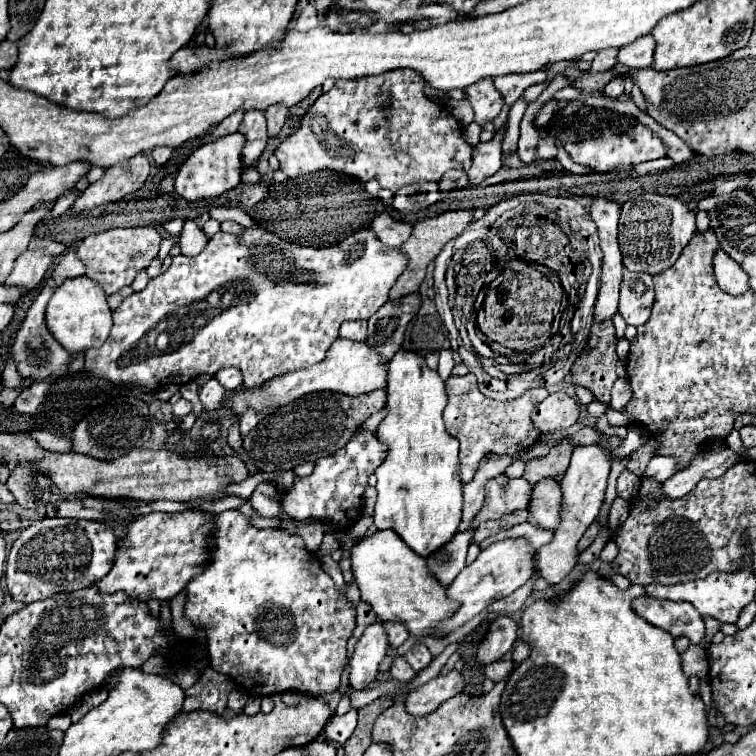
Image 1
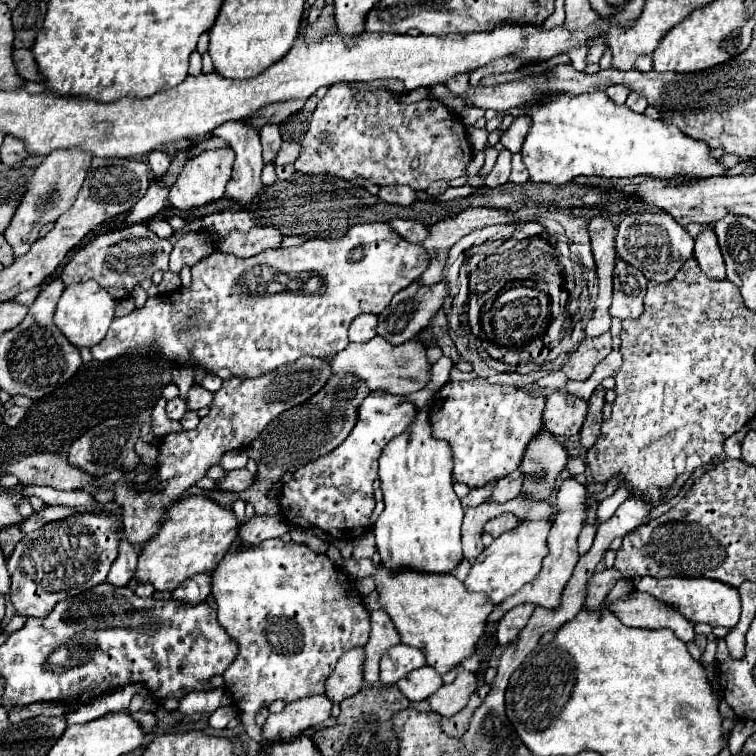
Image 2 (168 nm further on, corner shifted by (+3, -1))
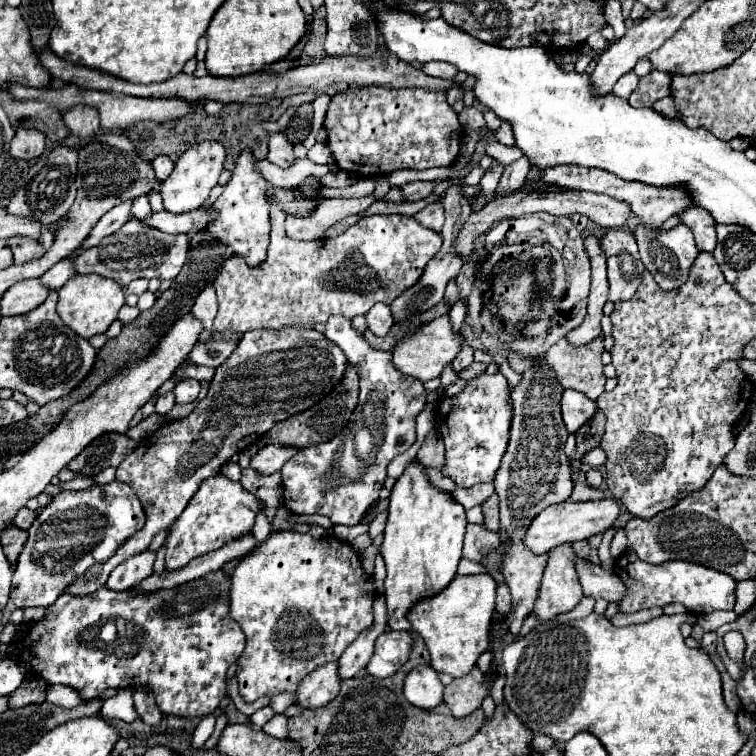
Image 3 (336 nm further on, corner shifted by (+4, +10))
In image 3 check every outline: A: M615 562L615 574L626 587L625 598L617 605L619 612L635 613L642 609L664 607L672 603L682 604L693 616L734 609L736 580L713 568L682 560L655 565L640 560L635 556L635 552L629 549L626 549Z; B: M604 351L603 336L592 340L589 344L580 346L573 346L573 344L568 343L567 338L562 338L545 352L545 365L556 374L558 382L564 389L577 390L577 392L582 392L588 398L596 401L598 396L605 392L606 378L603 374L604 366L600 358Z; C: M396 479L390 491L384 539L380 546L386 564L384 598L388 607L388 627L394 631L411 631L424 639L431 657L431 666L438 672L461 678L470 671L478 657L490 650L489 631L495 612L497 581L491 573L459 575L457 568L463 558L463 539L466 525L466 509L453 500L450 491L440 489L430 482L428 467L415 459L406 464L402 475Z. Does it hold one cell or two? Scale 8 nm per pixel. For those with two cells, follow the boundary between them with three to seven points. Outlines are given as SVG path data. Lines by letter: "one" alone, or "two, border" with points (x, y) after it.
A: one
B: one
C: two, border (457, 573), (440, 591), (435, 594), (425, 595), (409, 608), (406, 618), (411, 630)

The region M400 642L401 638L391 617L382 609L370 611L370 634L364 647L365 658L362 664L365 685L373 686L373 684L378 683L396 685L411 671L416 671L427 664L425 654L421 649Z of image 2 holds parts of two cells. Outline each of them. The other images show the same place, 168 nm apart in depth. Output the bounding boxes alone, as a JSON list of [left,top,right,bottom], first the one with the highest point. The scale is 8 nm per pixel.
[[362,609,401,686],[380,643,427,685]]

